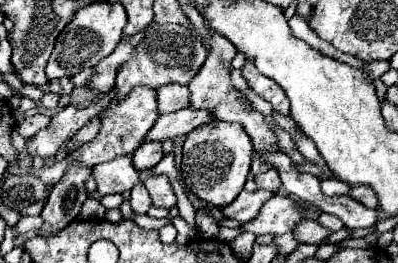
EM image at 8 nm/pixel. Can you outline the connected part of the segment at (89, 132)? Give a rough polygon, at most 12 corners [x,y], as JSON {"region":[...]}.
{"region":[[99,116],[93,118],[87,126],[83,126],[67,144],[75,148],[85,144],[97,136],[99,130]]}

